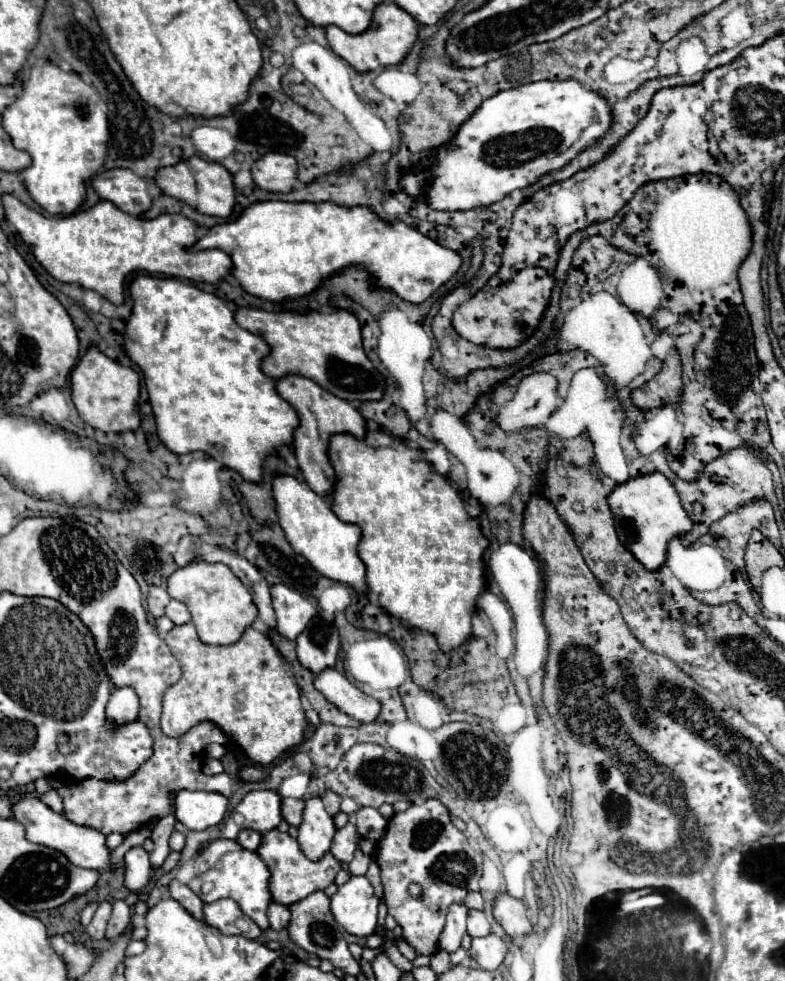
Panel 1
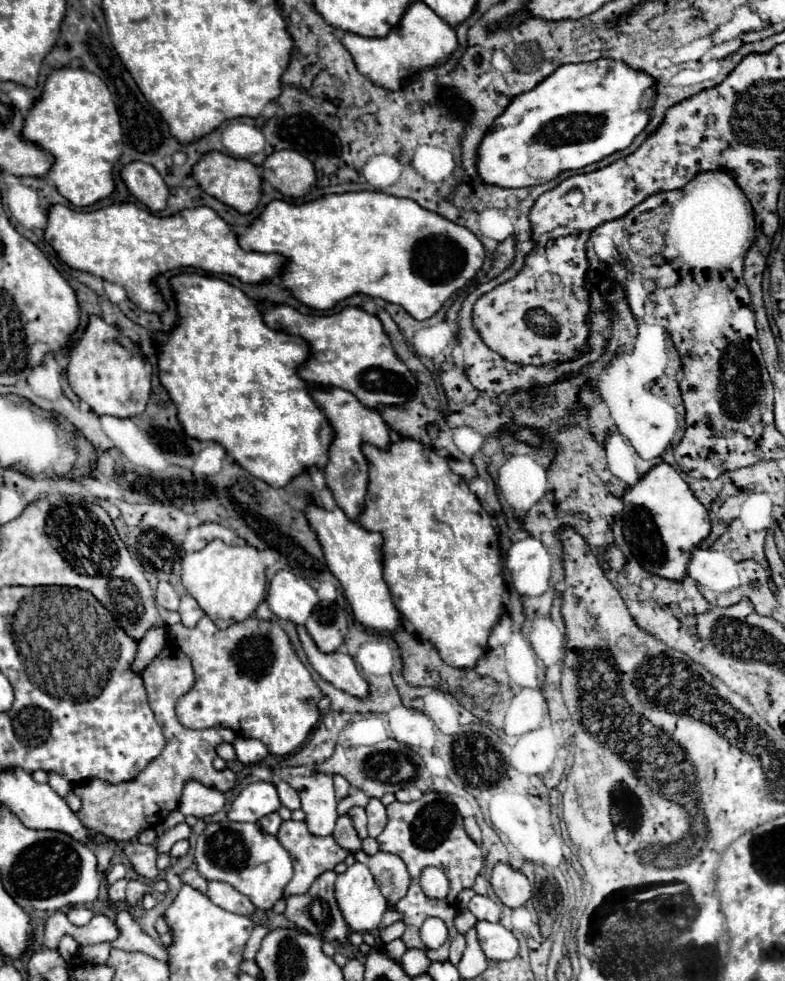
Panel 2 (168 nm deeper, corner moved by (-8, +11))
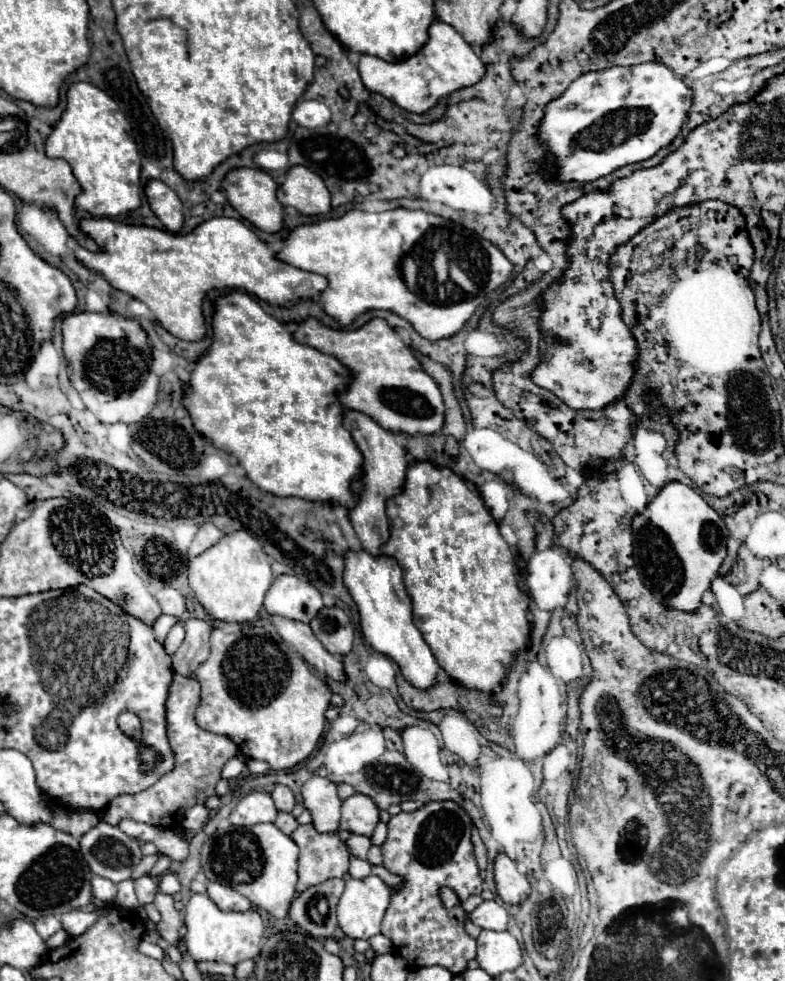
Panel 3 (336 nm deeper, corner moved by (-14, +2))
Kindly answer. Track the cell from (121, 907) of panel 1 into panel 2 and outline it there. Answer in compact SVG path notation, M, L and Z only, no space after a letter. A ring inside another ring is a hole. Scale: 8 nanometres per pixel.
M128 881L126 887L126 905L134 907L138 903L138 899L142 899L146 893L152 893L152 887L144 881Z

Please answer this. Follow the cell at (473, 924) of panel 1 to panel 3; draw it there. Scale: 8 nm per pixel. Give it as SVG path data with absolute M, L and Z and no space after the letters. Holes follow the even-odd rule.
M484 900L472 914L472 922L484 930L506 930L508 910L496 900Z

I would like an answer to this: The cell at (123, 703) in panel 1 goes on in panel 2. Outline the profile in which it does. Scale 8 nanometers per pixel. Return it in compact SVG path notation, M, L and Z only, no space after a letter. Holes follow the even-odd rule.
M164 627L164 629L150 629L146 633L146 637L138 645L138 653L136 653L136 659L132 663L132 671L142 675L144 669L148 667L148 663L160 653L160 649L164 647L166 639L168 639L168 627Z

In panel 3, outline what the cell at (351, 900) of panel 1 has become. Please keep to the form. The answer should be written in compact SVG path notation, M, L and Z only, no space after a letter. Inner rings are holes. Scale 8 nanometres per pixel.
M370 874L360 880L350 878L350 880L346 880L346 890L342 892L340 902L338 902L338 924L348 938L368 940L368 938L380 934L380 922L384 918L388 904L390 904L390 888L378 876Z

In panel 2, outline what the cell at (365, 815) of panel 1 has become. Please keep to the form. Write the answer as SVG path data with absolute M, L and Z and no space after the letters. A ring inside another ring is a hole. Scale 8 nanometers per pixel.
M370 799L370 803L366 805L366 815L368 815L368 835L378 837L388 823L386 805L380 799Z

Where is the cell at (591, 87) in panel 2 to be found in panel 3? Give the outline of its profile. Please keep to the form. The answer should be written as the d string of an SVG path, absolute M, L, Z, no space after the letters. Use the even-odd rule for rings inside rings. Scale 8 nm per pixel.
M644 62L628 68L612 66L606 70L584 74L570 84L562 98L550 102L540 124L540 138L558 158L556 176L560 182L592 182L628 164L644 162L652 158L658 150L670 146L680 134L682 126L688 122L690 106L692 90L666 64Z

